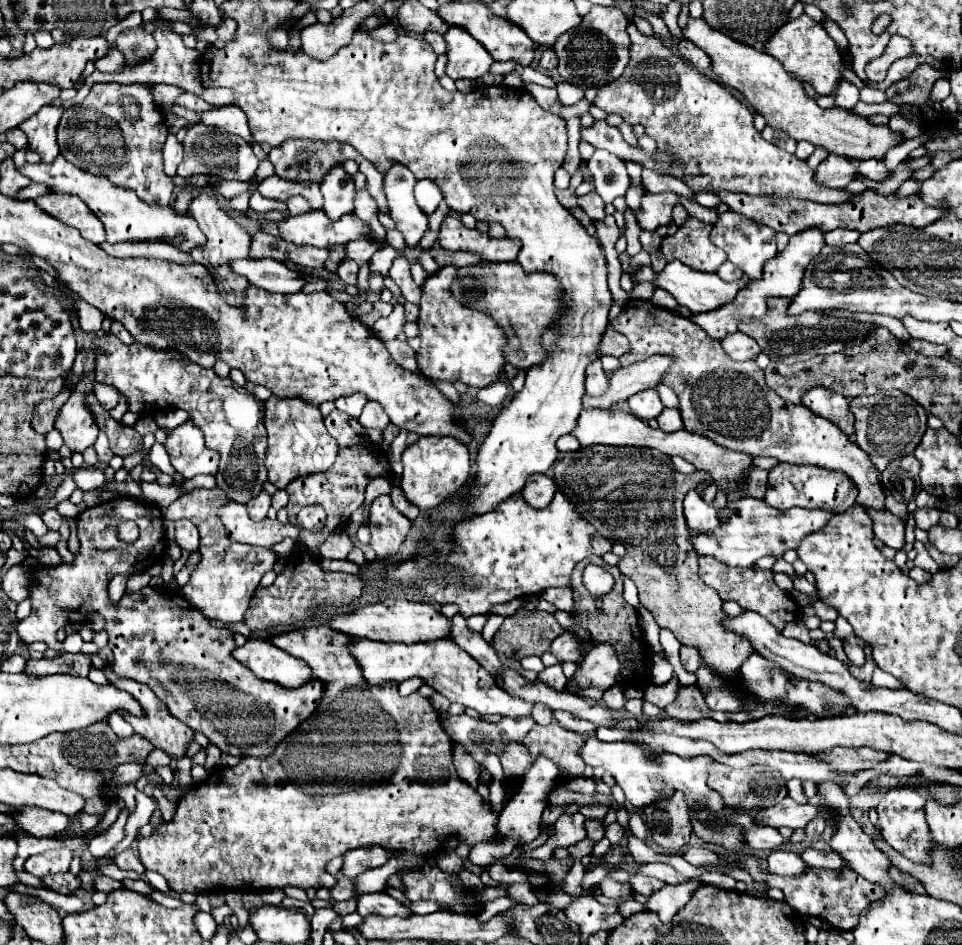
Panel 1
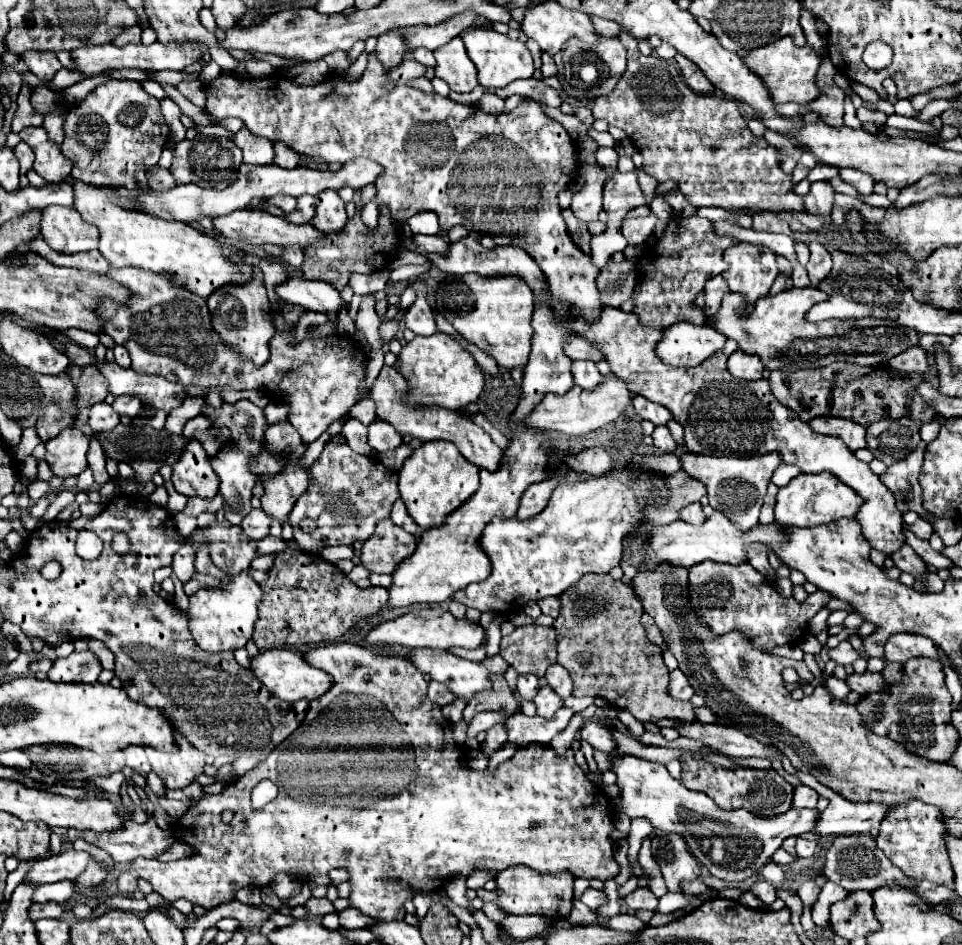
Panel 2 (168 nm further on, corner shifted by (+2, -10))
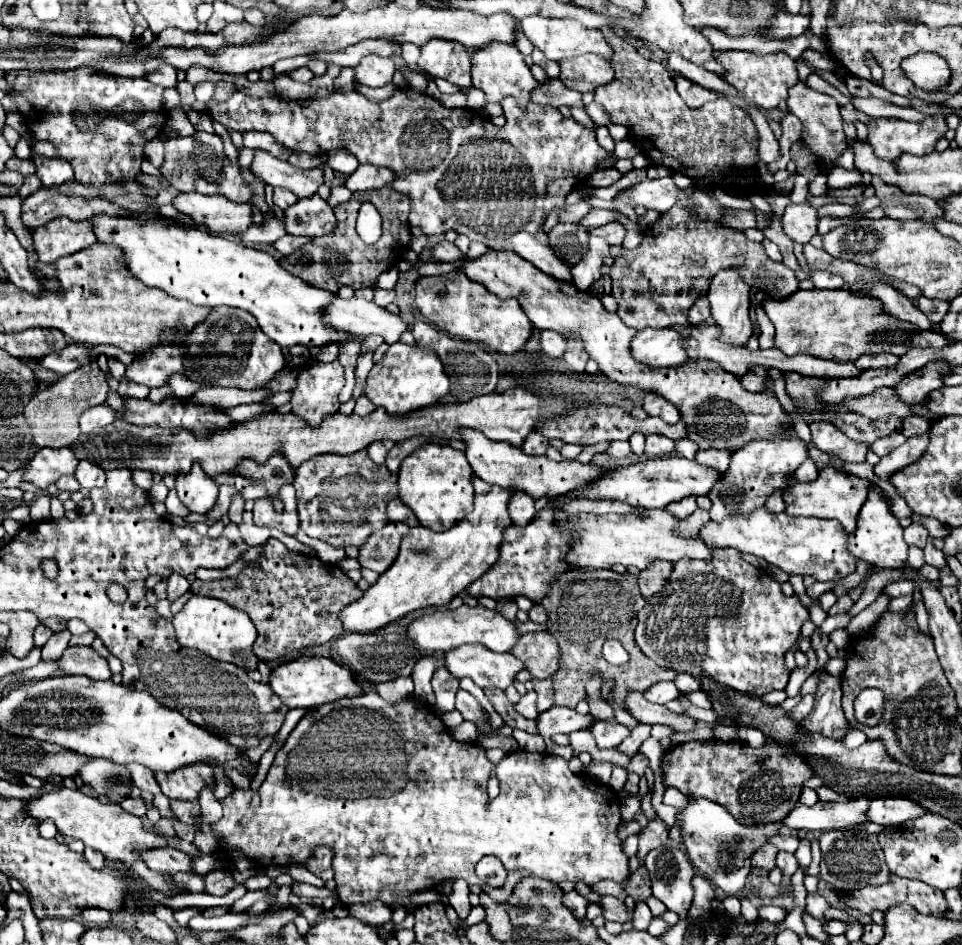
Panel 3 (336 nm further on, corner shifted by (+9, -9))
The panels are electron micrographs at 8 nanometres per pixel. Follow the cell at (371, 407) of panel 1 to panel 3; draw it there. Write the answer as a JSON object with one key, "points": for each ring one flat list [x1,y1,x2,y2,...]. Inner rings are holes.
{"points":[[380,440,380,442,370,444,370,446,366,448,366,452,368,452,368,456,370,456,376,464,384,464,386,454,388,454,388,450,390,450,392,446,394,446,394,442,390,442,390,440]]}

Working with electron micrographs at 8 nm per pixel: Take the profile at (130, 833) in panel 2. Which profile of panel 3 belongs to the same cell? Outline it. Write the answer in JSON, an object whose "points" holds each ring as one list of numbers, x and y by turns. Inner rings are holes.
{"points":[[166,848,166,850,148,850,146,854,146,864,150,870,156,872,164,872,164,874,178,874,178,872,186,872,186,874,194,874,192,868,192,858,176,848]]}

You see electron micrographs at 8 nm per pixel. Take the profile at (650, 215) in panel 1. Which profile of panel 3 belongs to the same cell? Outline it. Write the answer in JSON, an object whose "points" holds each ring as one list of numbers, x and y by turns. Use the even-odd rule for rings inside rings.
{"points":[[612,222,612,224,606,224,606,226,600,226,600,228,592,228,588,234,596,234,596,236,602,236,610,246,620,246,622,240,624,240,624,226,618,224,618,222]]}

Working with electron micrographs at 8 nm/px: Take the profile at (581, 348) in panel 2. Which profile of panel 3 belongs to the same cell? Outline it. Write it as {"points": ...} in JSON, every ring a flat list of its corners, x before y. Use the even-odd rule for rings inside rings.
{"points":[[542,330,540,332,540,346,542,346,544,354,548,354,550,358,562,358,564,350,566,350,566,340,554,330]]}

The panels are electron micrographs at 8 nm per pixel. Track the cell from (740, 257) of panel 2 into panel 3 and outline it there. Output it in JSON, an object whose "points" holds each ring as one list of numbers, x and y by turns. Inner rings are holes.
{"points":[[720,270,712,286,708,290,708,302,710,302,710,312,714,318,714,324,720,328,720,340,734,344,734,346,744,346,750,336,752,336,752,320,748,316,750,310,750,288,740,280,738,270]]}

